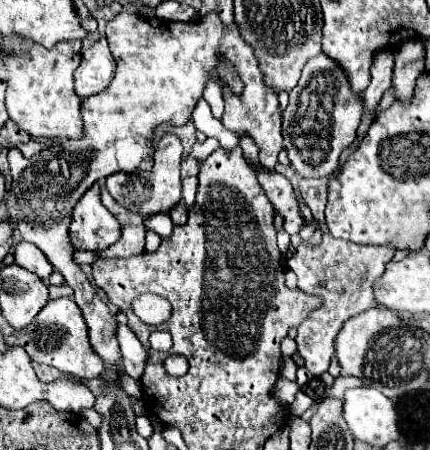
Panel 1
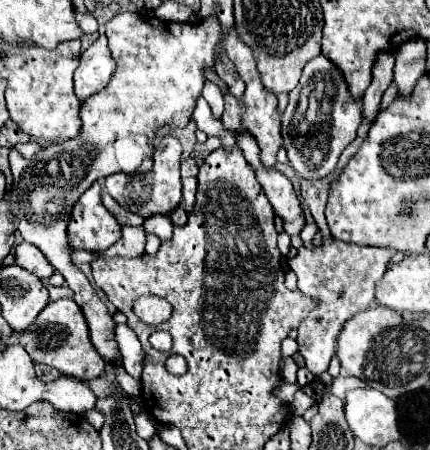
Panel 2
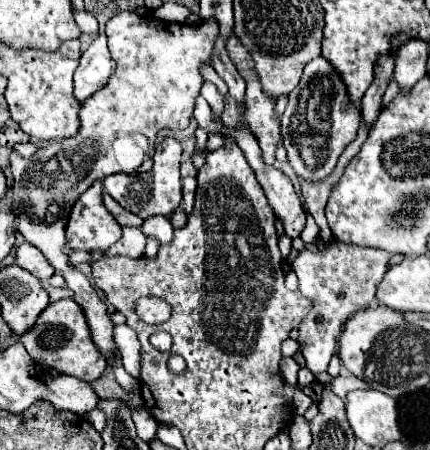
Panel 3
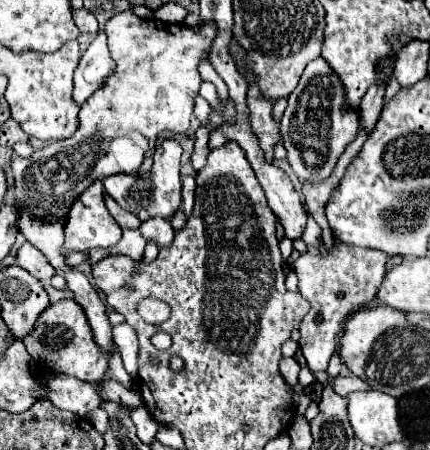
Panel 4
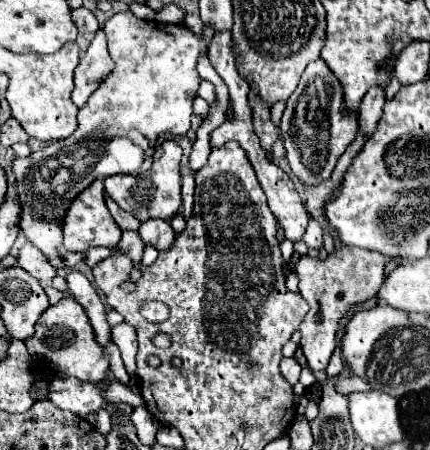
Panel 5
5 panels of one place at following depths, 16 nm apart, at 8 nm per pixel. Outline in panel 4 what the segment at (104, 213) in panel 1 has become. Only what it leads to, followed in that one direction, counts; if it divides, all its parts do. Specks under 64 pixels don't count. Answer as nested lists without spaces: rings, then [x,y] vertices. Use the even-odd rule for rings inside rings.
[[[102,180],[92,182],[92,186],[88,186],[78,200],[72,204],[68,216],[66,216],[66,224],[64,224],[64,248],[72,250],[72,252],[86,252],[90,248],[112,248],[122,236],[120,226],[114,222],[114,218],[110,216],[106,204],[104,204],[104,184]]]

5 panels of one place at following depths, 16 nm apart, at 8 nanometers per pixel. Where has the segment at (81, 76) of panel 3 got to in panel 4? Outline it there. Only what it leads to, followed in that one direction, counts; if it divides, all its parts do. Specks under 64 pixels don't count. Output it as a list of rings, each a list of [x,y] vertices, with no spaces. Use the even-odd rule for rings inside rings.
[[[100,30],[94,38],[94,42],[88,46],[84,56],[80,58],[80,64],[74,72],[74,92],[72,98],[78,106],[82,106],[112,74],[114,60],[110,58],[110,52],[106,48],[106,36]]]

